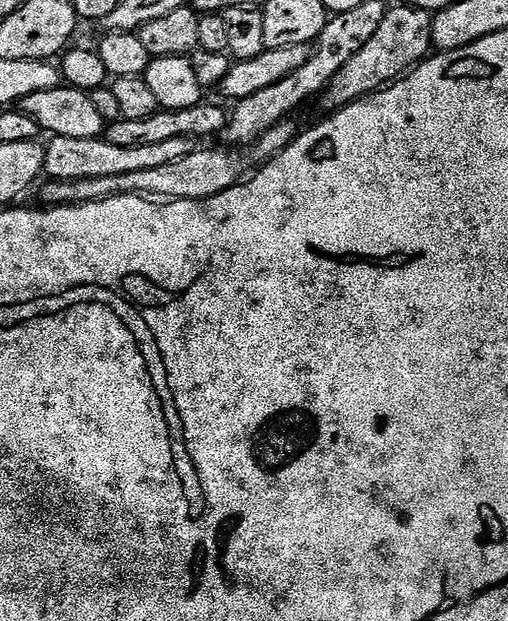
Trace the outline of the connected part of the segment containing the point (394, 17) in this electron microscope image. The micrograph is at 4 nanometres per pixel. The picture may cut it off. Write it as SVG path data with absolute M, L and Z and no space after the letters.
M403 6L389 7L388 12L382 18L382 26L378 26L374 38L370 38L370 42L366 42L366 46L362 46L362 50L358 50L358 54L354 54L354 58L350 58L350 62L346 62L346 66L342 66L342 70L338 70L338 74L334 74L334 78L319 97L318 103L325 108L325 113L339 112L340 109L345 108L347 104L352 104L355 100L363 100L366 96L373 96L380 89L407 76L417 64L424 63L433 51L432 18L433 13L426 10Z

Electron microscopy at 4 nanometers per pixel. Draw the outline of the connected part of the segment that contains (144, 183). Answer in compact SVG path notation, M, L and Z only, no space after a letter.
M194 150L191 154L189 154L186 158L182 158L178 162L172 162L170 166L160 166L155 170L138 170L134 174L122 174L121 176L115 176L114 178L98 178L97 180L78 180L78 181L70 181L70 180L53 180L51 182L45 183L44 188L44 204L48 206L59 206L62 204L90 204L95 200L102 200L110 196L134 196L141 195L145 198L159 198L164 202L171 202L174 200L205 200L206 198L214 198L218 194L222 194L226 190L230 190L235 184L241 183L242 177L240 176L244 172L244 160L239 156L239 151L236 150L228 150L232 152L200 152L200 150Z

